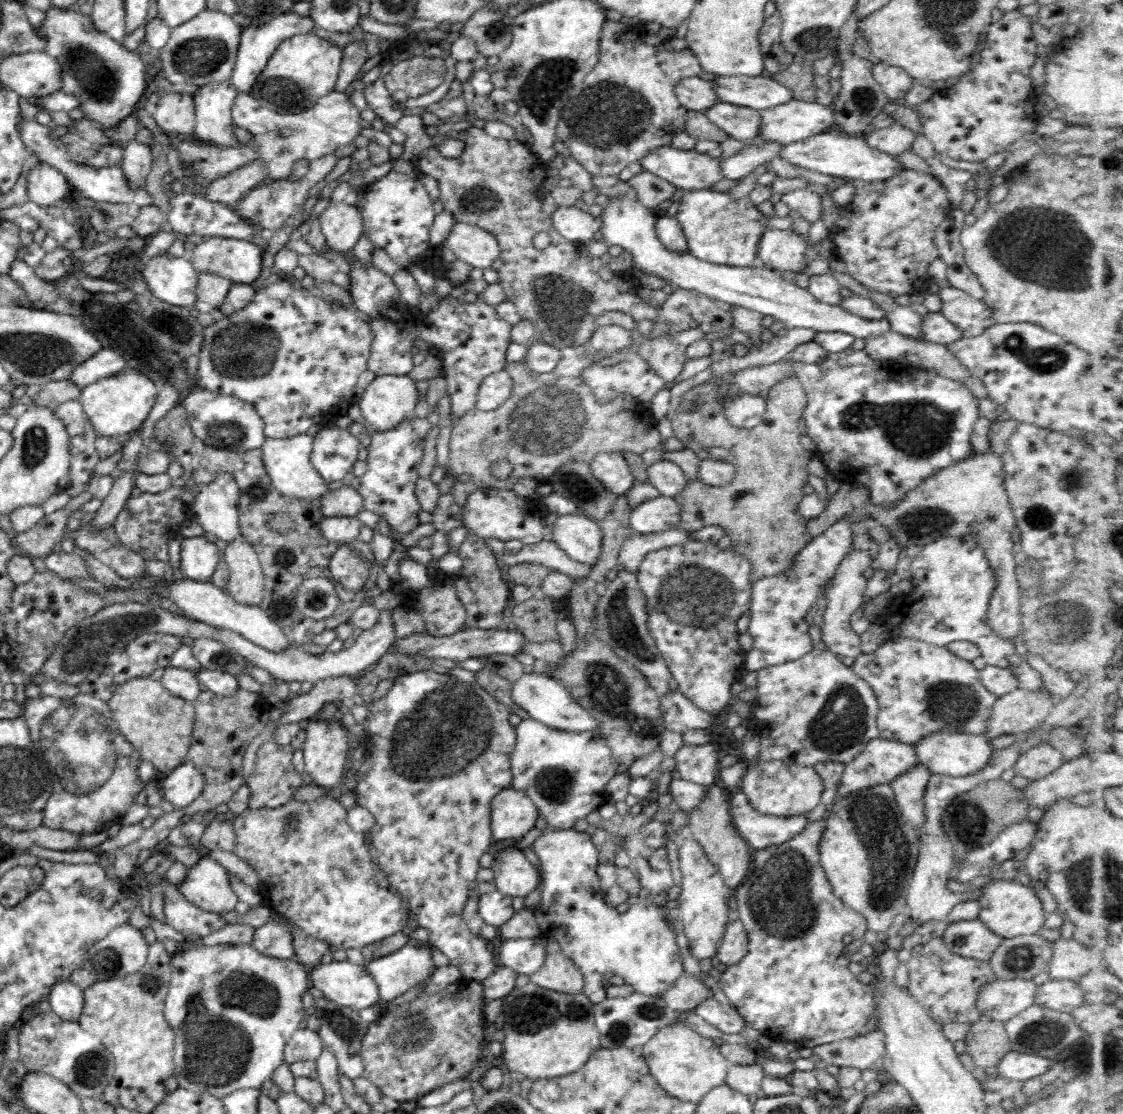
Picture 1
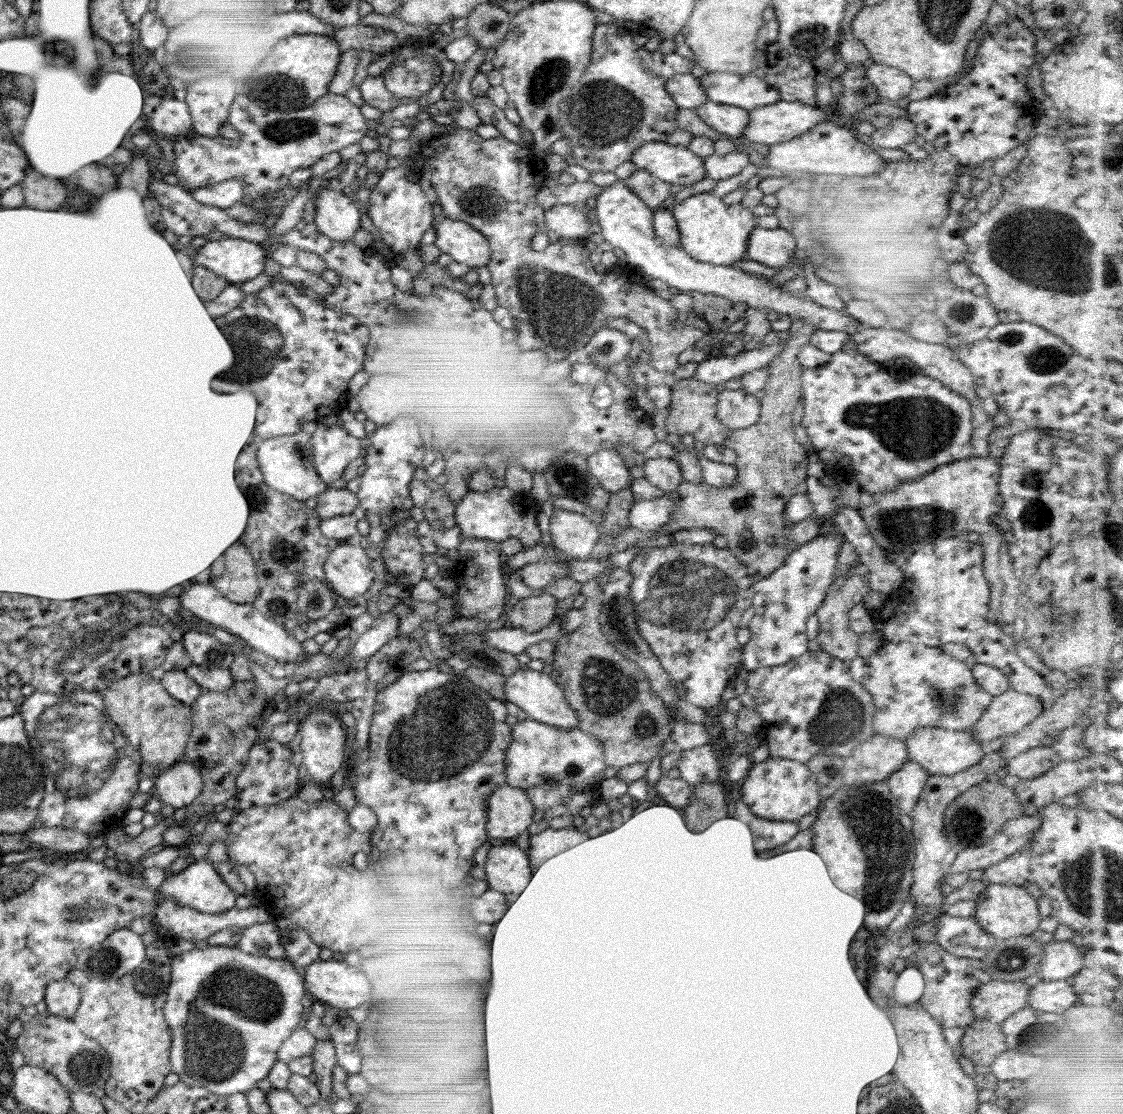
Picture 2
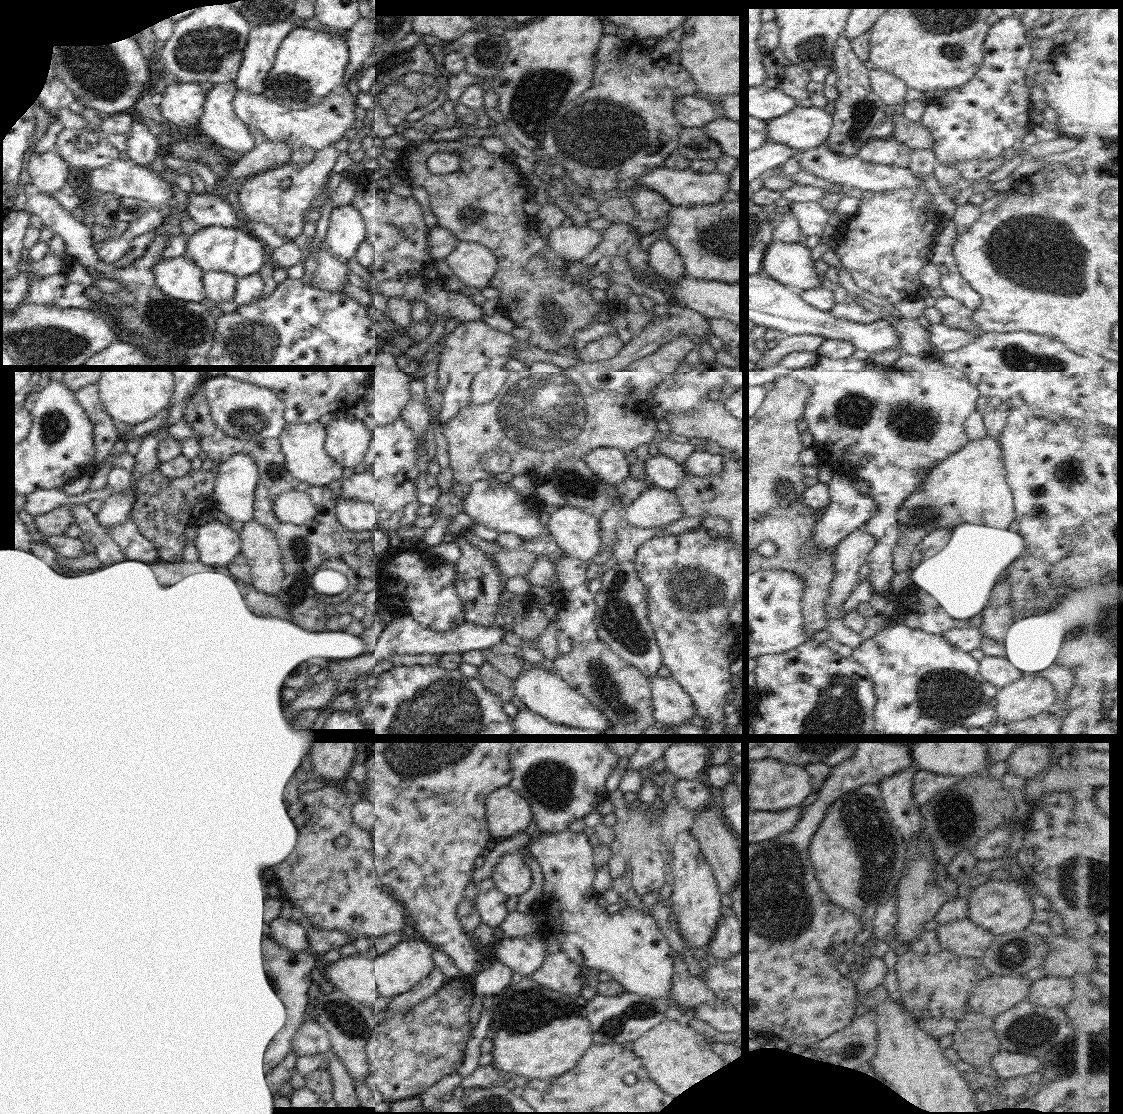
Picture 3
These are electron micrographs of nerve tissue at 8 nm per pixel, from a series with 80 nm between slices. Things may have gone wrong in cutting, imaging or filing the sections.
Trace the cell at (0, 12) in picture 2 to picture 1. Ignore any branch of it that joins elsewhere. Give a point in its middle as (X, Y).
(16, 36)

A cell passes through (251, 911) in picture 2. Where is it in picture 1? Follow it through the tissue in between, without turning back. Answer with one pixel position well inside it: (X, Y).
(197, 924)

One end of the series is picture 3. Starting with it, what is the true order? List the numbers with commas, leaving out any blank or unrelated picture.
3, 1, 2

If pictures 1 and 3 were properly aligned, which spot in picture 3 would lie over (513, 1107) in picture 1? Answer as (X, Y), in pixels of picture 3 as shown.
(505, 1105)

